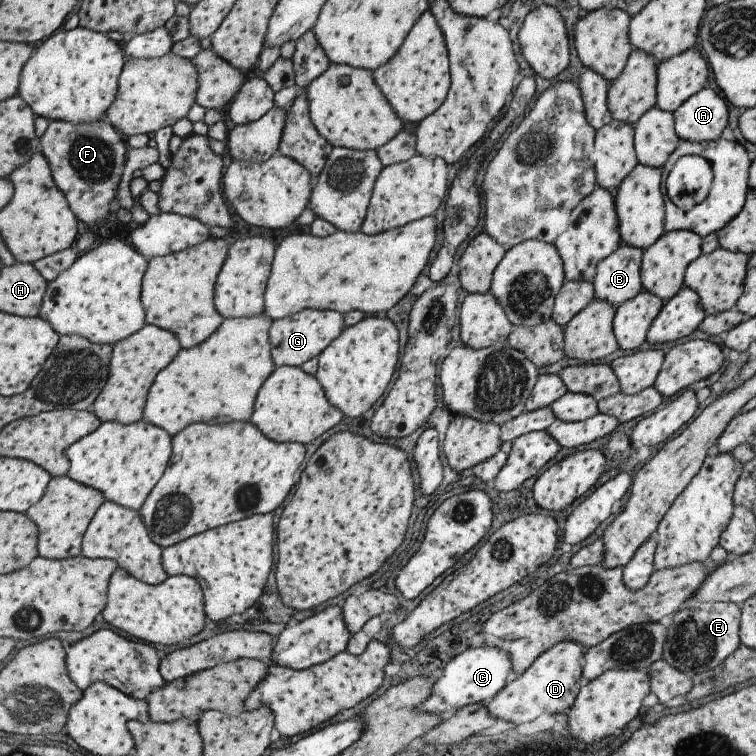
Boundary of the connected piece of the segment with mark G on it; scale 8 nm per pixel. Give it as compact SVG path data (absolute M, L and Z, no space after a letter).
M304 309L295 315L276 319L269 330L273 361L276 366L290 365L301 367L311 358L318 357L333 340L336 340L342 334L345 327L345 318L338 311Z

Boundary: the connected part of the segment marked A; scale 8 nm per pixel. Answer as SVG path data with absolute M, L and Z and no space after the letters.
M705 87L674 112L675 131L684 141L710 142L719 139L728 126L726 100L717 88Z

